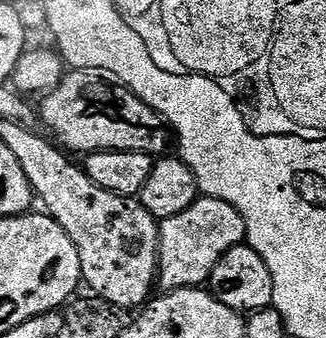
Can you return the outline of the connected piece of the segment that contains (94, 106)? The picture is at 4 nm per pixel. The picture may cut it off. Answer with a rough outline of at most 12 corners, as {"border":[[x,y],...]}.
{"border":[[105,69],[68,70],[37,114],[71,153],[168,154],[166,118]]}

